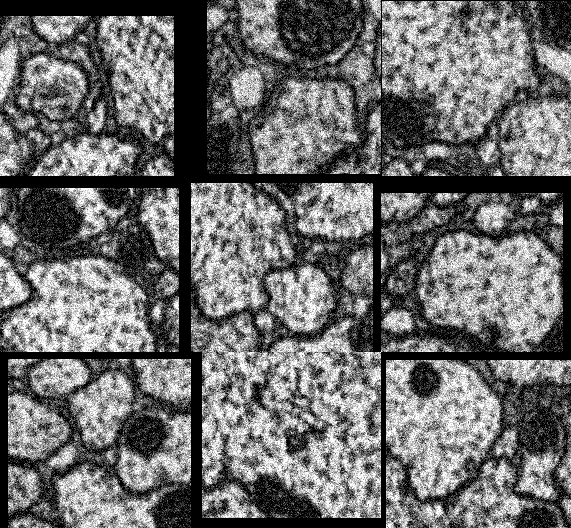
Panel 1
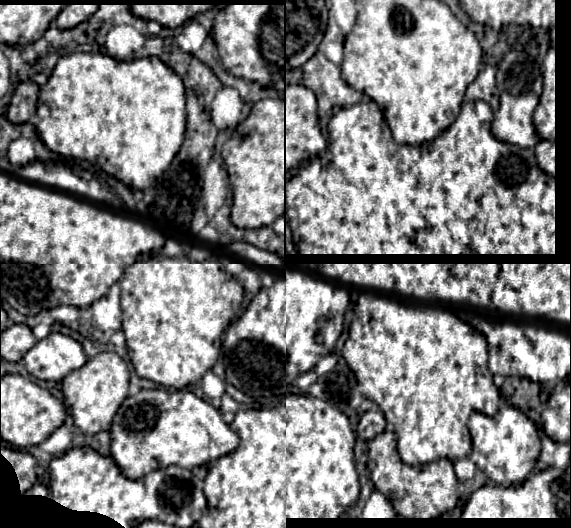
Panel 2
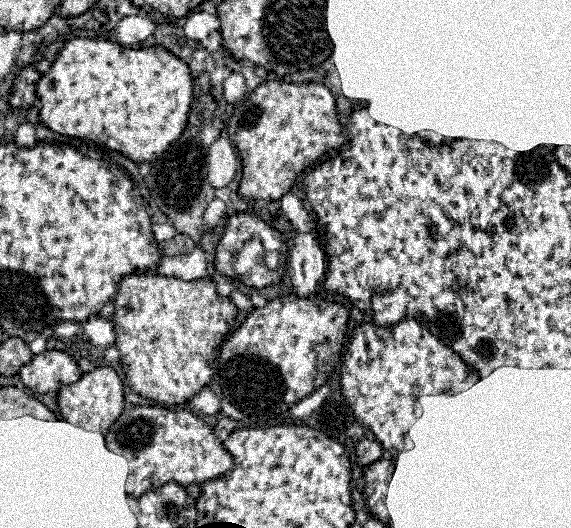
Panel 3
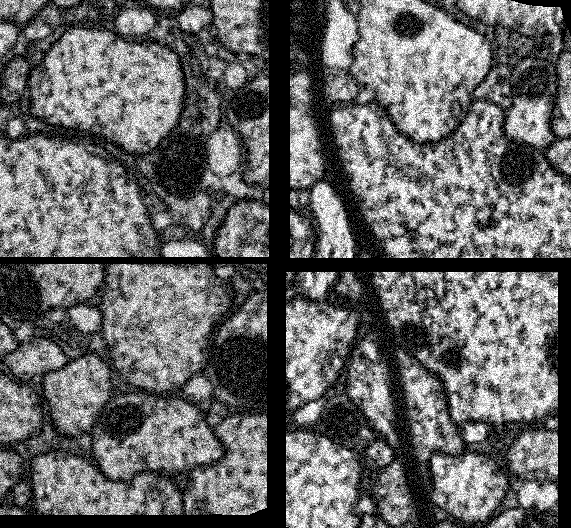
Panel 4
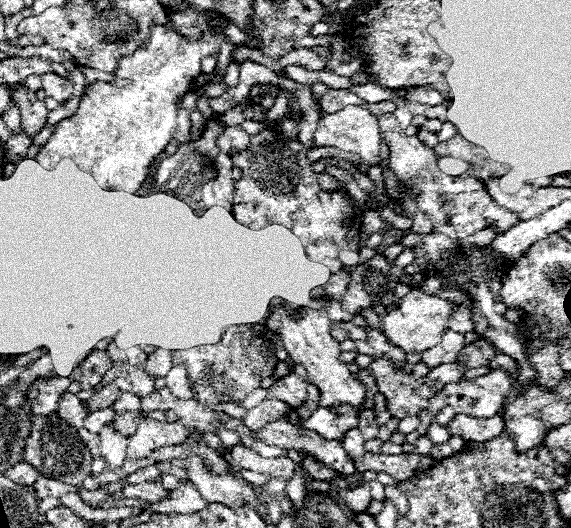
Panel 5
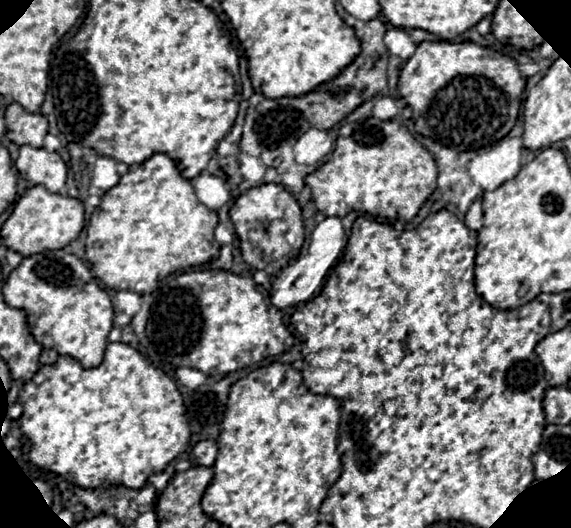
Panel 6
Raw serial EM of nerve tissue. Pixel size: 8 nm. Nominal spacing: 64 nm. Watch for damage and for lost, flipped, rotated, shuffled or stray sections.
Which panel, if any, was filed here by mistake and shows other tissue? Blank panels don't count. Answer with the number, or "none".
5

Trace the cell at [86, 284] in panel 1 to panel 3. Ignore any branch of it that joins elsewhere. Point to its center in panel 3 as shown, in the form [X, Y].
[288, 499]

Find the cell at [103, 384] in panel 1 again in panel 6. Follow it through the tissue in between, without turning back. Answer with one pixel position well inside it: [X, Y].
[41, 221]

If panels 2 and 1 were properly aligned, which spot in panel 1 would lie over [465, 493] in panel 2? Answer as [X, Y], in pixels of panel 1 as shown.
[264, 345]

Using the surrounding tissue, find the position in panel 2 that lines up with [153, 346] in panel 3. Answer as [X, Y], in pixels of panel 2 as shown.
[157, 332]

